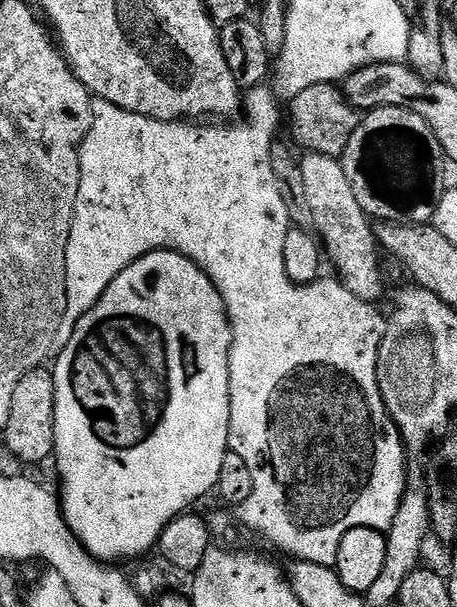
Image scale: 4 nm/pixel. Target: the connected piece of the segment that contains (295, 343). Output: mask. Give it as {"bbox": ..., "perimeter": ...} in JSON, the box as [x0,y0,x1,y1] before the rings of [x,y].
{"bbox":[54,86,408,566],"perimeter":[[[267,86],[249,89],[244,96],[244,112],[247,112],[243,124],[234,122],[183,122],[181,120],[157,120],[144,118],[144,114],[132,114],[128,110],[120,110],[107,100],[91,99],[94,121],[84,138],[80,154],[80,190],[74,203],[72,230],[68,234],[68,250],[66,251],[66,305],[60,326],[56,330],[54,348],[62,349],[74,333],[78,319],[108,290],[108,286],[132,262],[136,262],[144,254],[167,248],[173,252],[184,254],[200,270],[212,278],[216,290],[220,290],[220,298],[224,298],[226,313],[230,319],[230,451],[244,458],[248,471],[252,474],[252,494],[237,509],[236,516],[243,529],[251,528],[259,532],[270,544],[275,544],[282,552],[287,552],[294,560],[307,560],[317,564],[331,566],[338,557],[338,543],[348,530],[353,528],[374,528],[385,533],[396,518],[396,510],[400,510],[402,496],[406,493],[406,455],[408,449],[402,442],[394,419],[384,406],[384,398],[378,385],[378,355],[380,342],[386,332],[387,317],[377,312],[375,305],[366,300],[356,298],[350,290],[342,285],[337,278],[325,280],[319,278],[310,284],[294,284],[284,270],[282,243],[288,238],[291,223],[287,207],[284,206],[277,186],[277,178],[272,172],[269,148],[276,141],[278,132],[278,100],[274,92]]]}

